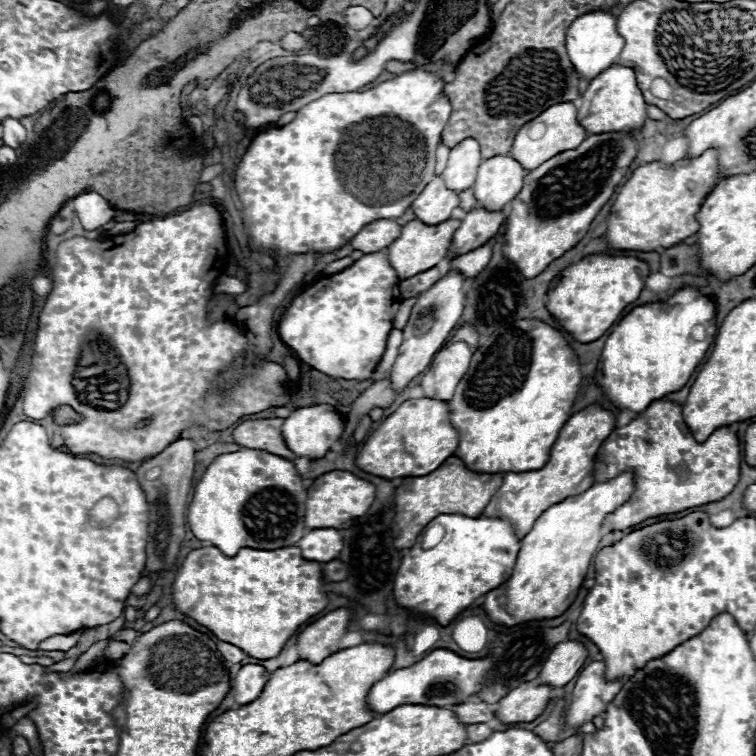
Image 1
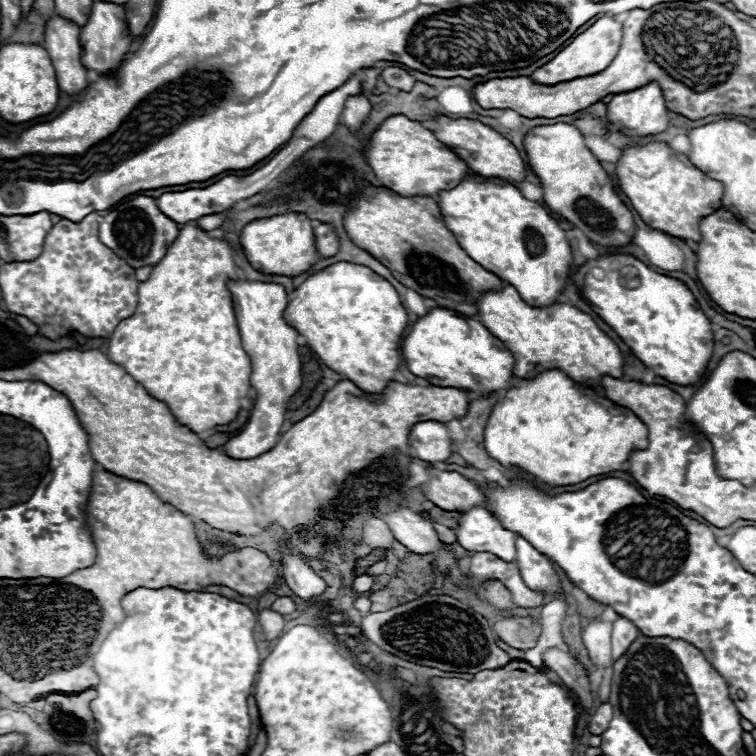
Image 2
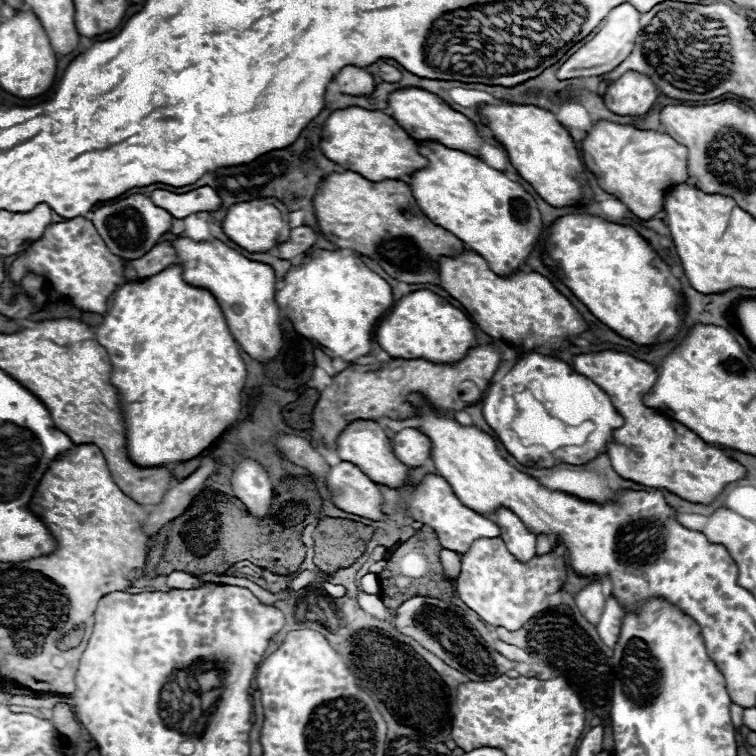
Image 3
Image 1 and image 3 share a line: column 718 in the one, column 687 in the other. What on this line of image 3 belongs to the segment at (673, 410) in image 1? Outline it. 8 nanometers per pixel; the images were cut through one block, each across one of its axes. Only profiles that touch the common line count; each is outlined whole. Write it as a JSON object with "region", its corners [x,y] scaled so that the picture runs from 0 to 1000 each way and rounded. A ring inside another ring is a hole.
{"region":[[[796,463],[759,471],[759,489],[783,500],[810,529],[815,545],[825,553],[825,563],[810,571],[810,585],[802,587],[810,619],[828,635],[852,640],[857,646],[881,646],[889,653],[921,664],[942,664],[960,640],[987,630],[987,622],[974,608],[963,606],[958,595],[937,590],[923,574],[884,556],[868,542],[852,537],[849,524],[862,505],[868,505],[868,487],[857,479],[849,479],[828,466]]]}

